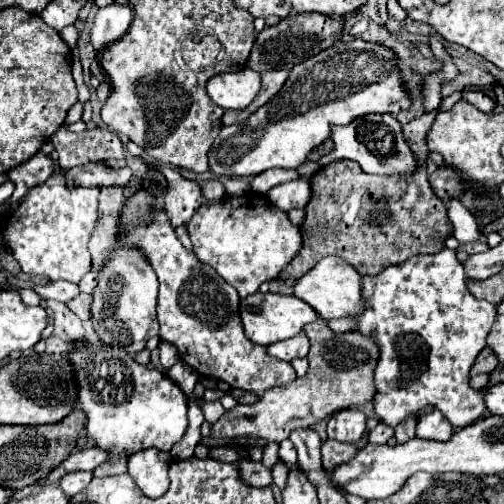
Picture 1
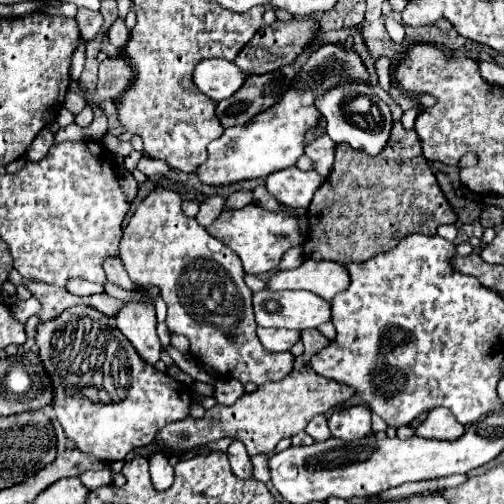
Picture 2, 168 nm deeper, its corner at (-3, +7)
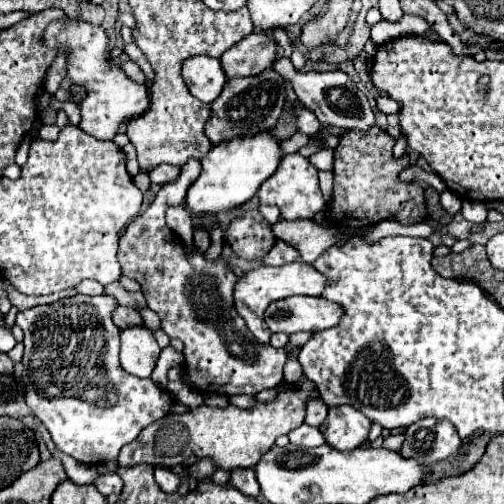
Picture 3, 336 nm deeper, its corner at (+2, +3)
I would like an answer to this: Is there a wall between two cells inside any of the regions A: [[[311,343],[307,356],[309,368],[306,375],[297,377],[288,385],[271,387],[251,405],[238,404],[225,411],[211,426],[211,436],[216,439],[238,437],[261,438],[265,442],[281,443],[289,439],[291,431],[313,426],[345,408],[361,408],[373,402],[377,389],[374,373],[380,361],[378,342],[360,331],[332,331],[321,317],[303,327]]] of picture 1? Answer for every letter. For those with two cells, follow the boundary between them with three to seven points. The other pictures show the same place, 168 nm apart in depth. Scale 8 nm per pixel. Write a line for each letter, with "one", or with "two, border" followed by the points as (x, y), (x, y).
A: one

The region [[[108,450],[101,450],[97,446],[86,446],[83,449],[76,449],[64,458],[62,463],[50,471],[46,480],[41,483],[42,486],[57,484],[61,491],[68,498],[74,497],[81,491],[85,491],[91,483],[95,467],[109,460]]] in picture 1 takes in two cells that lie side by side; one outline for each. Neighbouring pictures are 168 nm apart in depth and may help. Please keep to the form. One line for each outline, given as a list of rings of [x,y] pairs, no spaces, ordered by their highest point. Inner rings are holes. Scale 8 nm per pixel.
[[[86,446],[83,449],[76,449],[75,452],[70,453],[68,457],[64,458],[62,463],[50,471],[46,480],[41,483],[42,486],[57,484],[60,478],[67,475],[71,471],[87,471],[94,472],[95,467],[105,463],[109,460],[110,453],[108,450],[101,450],[97,446]]]
[[[71,471],[60,478],[60,482],[57,483],[61,487],[61,491],[68,498],[74,497],[81,491],[85,491],[89,483],[93,478],[92,472],[87,471]]]

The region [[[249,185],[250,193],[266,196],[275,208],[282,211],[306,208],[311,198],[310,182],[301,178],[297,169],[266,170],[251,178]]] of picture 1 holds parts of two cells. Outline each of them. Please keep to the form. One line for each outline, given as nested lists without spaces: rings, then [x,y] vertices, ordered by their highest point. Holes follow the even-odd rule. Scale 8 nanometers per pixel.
[[[275,168],[272,170],[263,171],[263,174],[255,175],[255,178],[249,180],[249,191],[259,195],[264,195],[270,191],[272,187],[287,183],[288,181],[295,181],[301,178],[297,169],[292,168]]]
[[[304,178],[288,181],[272,187],[264,196],[275,208],[280,208],[282,211],[288,212],[292,209],[306,208],[311,198],[310,182]]]

